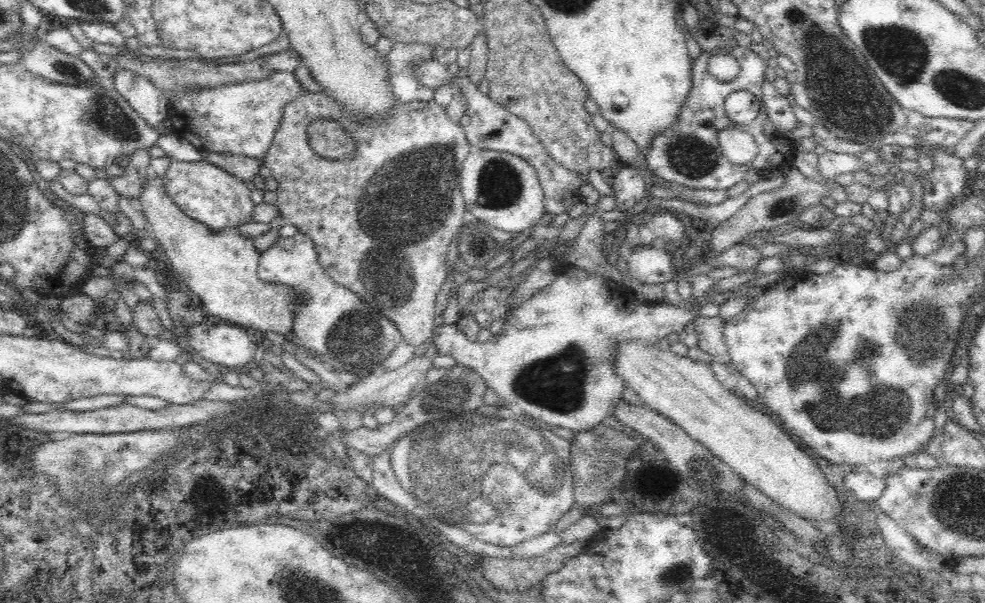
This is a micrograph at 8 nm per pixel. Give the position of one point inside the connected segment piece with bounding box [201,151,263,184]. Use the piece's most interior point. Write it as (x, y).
(240, 167)

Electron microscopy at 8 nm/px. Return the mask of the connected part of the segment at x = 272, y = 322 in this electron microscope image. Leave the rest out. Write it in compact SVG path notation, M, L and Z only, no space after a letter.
M159 177L150 178L140 196L142 211L145 214L147 222L152 227L152 237L162 246L168 262L172 264L171 275L182 284L188 286L200 300L202 300L203 309L212 316L218 316L226 322L240 327L248 327L262 332L278 333L286 337L291 334L292 323L295 312L299 307L297 300L299 294L293 291L293 288L282 286L281 284L262 282L257 275L257 266L262 252L255 249L252 238L243 237L237 227L224 228L222 232L213 232L205 224L188 218L172 202L164 188L164 182Z

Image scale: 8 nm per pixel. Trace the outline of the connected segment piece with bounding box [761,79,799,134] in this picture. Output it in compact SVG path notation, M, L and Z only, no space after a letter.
M768 79L762 85L762 103L767 116L772 120L774 128L778 132L792 132L794 134L798 119L792 111L792 107L786 96L780 95L774 85L768 82Z

